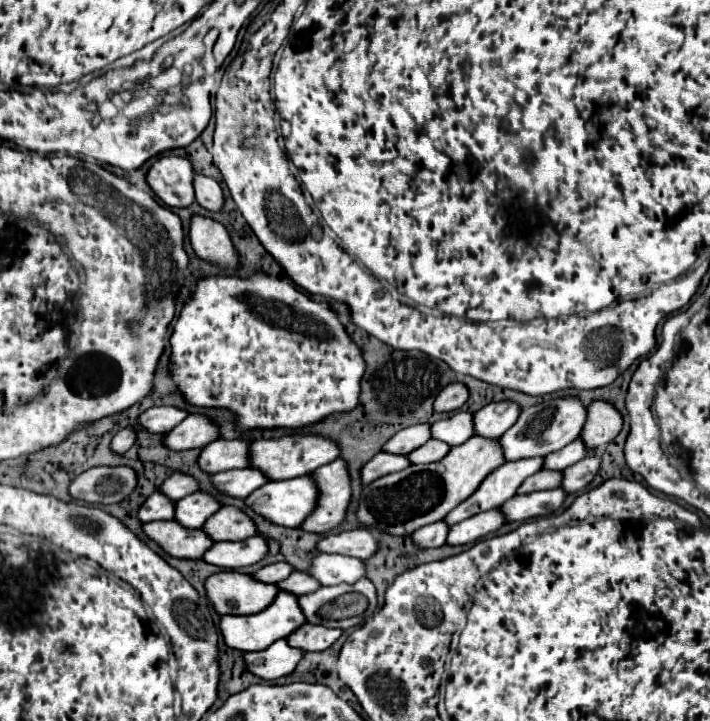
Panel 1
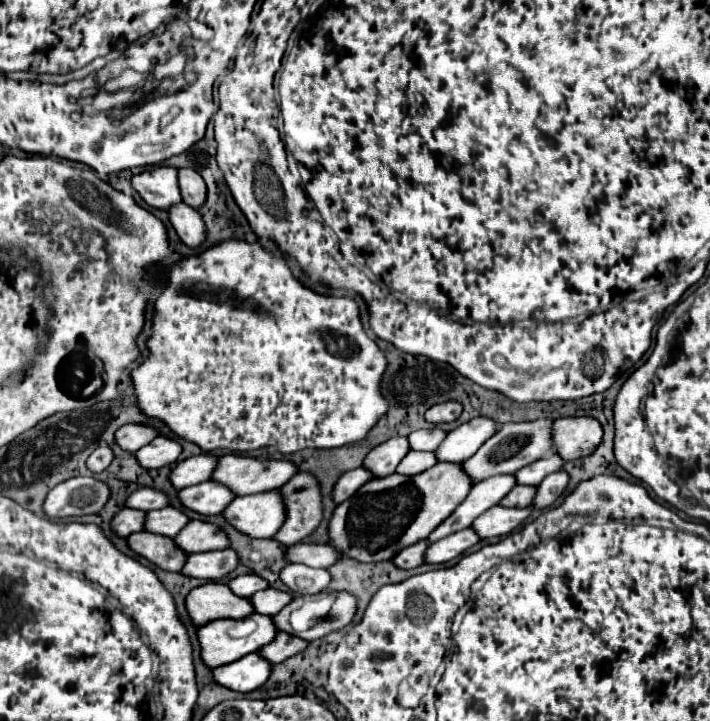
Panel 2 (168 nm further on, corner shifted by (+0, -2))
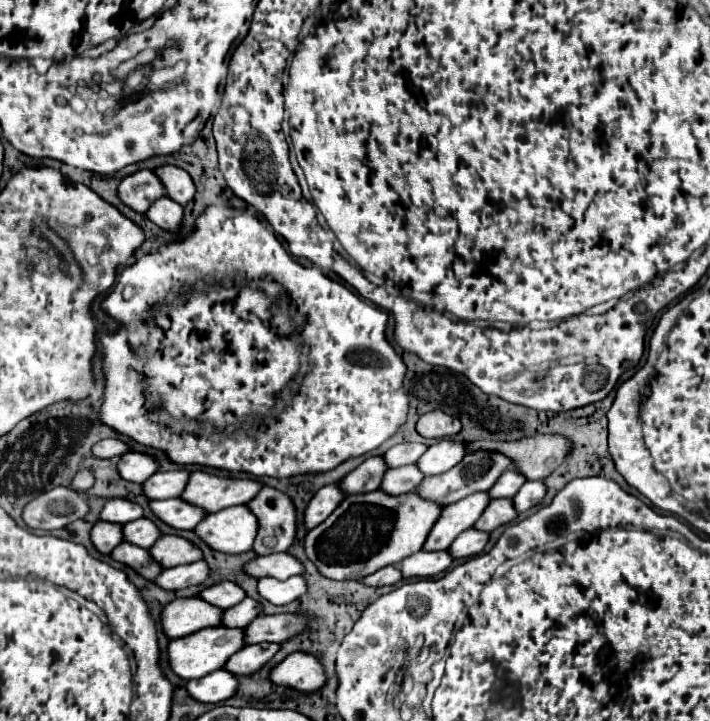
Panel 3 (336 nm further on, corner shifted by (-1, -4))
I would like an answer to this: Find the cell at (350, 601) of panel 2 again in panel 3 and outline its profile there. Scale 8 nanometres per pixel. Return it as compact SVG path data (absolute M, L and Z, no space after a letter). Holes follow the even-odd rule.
M259 615L255 617L247 627L245 627L245 645L255 645L255 643L283 643L293 633L283 633L283 619L285 615Z

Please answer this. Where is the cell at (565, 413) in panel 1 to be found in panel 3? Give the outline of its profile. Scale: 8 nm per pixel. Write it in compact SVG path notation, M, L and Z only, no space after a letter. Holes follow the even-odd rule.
M475 451L465 455L453 469L449 469L447 473L441 475L433 475L433 477L425 477L423 483L419 483L419 489L415 489L415 493L419 497L437 501L441 507L447 507L449 503L457 503L459 499L479 493L479 491L489 491L493 487L493 483L497 481L497 477L511 467L511 461L499 453L489 453L489 451Z

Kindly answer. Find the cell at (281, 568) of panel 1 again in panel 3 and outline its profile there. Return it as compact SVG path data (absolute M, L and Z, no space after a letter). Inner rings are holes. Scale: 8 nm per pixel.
M221 581L221 583L215 583L215 585L207 587L207 589L203 589L199 593L199 599L207 601L207 603L219 607L219 609L227 609L227 607L233 607L239 601L243 601L245 591L239 585L231 583L231 581Z

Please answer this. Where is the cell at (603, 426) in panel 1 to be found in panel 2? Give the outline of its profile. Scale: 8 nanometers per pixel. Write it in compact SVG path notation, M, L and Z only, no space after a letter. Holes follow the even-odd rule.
M562 417L552 427L554 447L564 461L588 457L604 437L602 423L594 417Z

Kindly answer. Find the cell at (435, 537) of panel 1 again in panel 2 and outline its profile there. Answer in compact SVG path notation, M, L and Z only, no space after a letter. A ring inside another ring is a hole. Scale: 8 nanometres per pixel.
M420 541L418 545L410 545L410 549L402 549L402 553L398 553L398 557L394 557L394 563L402 569L412 569L424 563L424 555L426 549L430 547L428 541Z

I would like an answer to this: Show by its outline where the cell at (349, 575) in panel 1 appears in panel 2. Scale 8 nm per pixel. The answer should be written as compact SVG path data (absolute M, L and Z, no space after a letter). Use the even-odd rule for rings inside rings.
M294 563L294 565L286 565L280 571L280 579L294 595L314 595L330 585L330 571Z

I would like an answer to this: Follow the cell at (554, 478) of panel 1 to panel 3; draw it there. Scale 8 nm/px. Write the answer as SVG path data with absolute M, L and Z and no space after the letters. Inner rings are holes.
M493 499L487 505L487 511L483 511L483 515L477 519L477 523L473 525L473 529L477 531L493 531L501 525L511 523L517 517L517 511L511 505L511 499Z

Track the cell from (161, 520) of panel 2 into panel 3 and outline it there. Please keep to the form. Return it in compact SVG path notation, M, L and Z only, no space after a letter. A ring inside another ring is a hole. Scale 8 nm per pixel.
M137 519L123 525L123 541L131 545L151 549L157 539L159 539L159 529L149 519Z

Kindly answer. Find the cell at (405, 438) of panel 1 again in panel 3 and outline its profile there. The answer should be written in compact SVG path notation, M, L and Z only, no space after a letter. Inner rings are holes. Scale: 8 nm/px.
M369 457L355 471L351 471L339 481L339 489L343 491L345 497L351 493L359 495L359 493L377 491L385 471L387 471L387 465L383 463L383 457Z

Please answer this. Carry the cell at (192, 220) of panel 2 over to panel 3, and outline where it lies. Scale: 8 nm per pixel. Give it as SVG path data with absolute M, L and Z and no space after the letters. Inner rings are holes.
M163 197L163 199L155 199L155 203L151 203L151 207L147 209L145 215L149 221L159 225L161 229L177 231L181 225L181 219L183 219L183 207L175 201L171 201L169 197Z

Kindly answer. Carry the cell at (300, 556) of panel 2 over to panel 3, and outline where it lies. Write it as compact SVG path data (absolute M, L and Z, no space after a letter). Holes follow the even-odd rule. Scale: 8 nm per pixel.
M275 553L275 555L255 557L255 559L247 561L247 565L243 565L243 573L247 573L253 579L275 577L279 581L285 581L293 575L301 575L303 565L289 553Z

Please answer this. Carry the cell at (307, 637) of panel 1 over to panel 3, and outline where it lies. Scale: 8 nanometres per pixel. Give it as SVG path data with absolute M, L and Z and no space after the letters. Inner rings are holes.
M257 643L257 645L247 645L243 651L237 651L231 655L231 659L223 665L225 671L233 675L249 675L255 673L261 665L265 665L275 653L279 651L277 643Z

